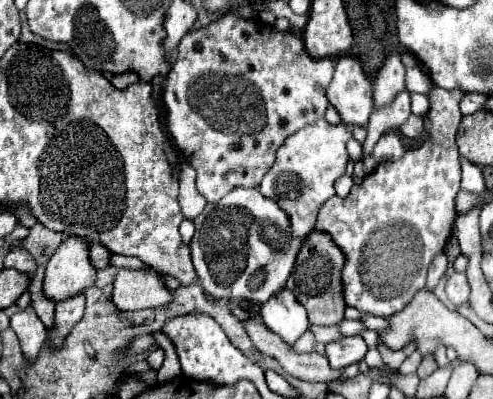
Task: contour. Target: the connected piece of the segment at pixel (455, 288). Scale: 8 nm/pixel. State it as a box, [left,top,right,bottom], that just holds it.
[445,271,469,305]

